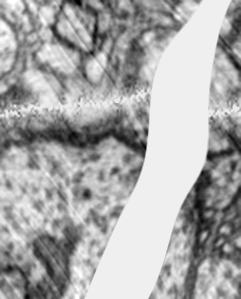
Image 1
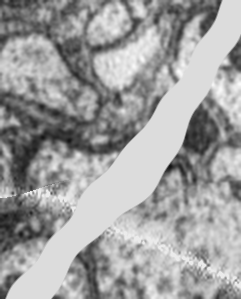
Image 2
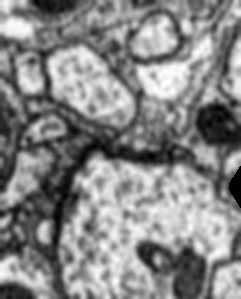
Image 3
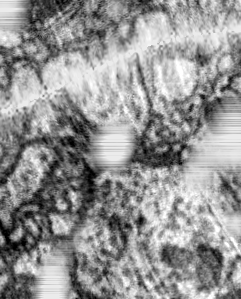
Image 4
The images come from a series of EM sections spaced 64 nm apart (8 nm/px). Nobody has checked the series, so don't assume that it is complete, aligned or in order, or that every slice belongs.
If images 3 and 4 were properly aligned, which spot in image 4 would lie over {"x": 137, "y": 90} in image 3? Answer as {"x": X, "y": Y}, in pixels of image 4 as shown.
{"x": 147, "y": 89}

